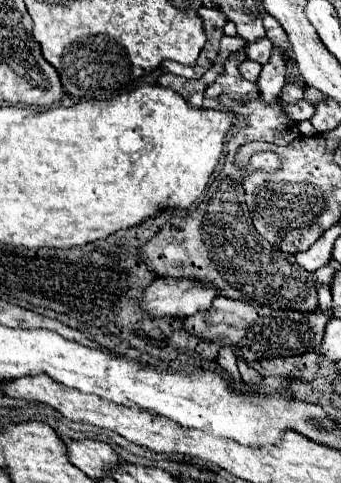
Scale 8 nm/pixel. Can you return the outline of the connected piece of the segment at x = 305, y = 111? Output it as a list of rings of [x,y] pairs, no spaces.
[[[281,101],[281,107],[283,107],[283,111],[295,121],[295,123],[299,123],[299,121],[305,121],[307,117],[311,117],[313,115],[313,105],[311,103],[307,103],[307,101],[295,101],[295,103],[287,103],[287,101]]]

